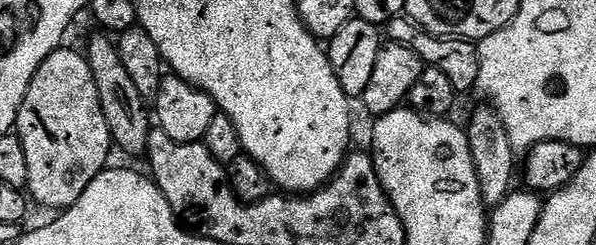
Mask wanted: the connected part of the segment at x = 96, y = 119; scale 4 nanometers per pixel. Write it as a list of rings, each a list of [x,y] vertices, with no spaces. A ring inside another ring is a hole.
[[[66,49],[53,50],[40,64],[32,84],[28,84],[16,123],[28,160],[29,197],[53,212],[67,210],[84,196],[84,188],[107,169],[112,151],[108,120],[100,108],[92,68],[85,53]]]

